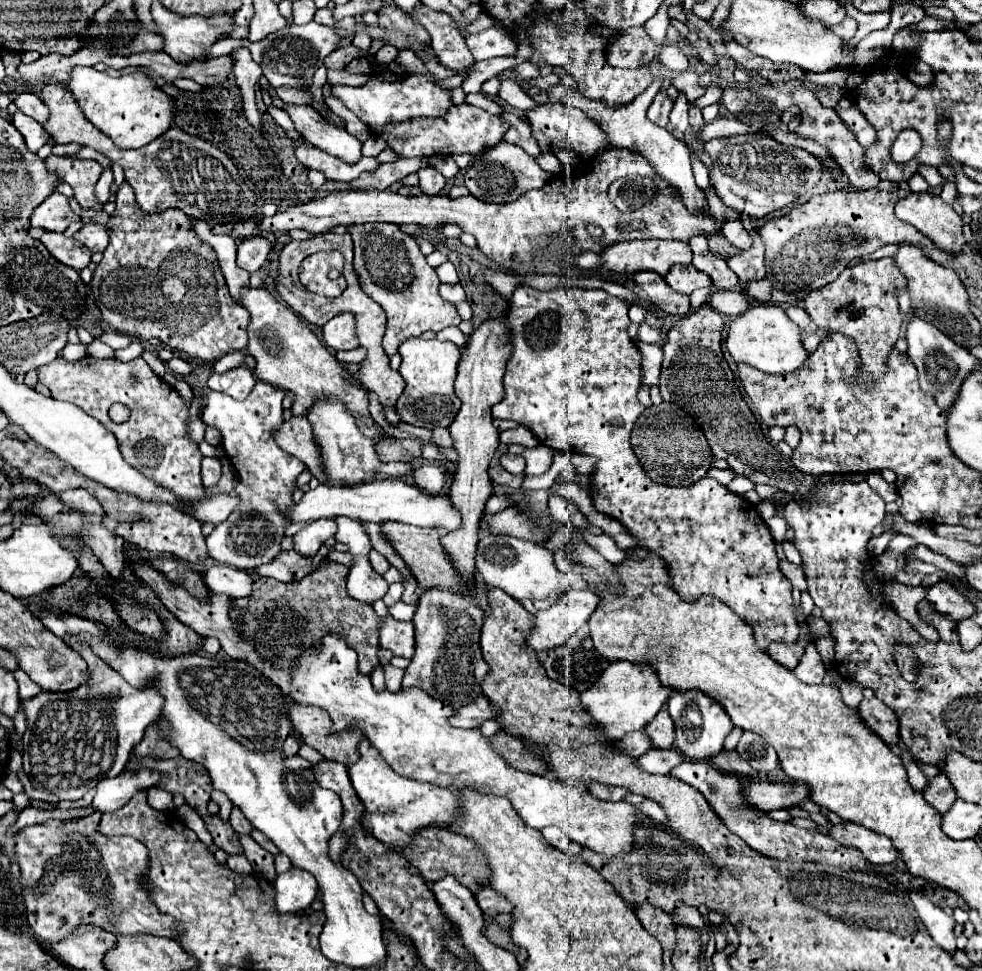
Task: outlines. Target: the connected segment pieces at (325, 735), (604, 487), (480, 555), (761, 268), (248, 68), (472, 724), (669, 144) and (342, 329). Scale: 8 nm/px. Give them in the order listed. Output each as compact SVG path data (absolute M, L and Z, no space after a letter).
M297 703L291 707L291 723L301 735L303 743L317 749L325 759L337 759L345 767L351 767L357 761L357 747L363 739L359 729L331 735L331 719L327 713L317 707L305 707Z
M517 287L513 297L511 297L511 315L509 315L509 327L511 327L511 341L513 341L513 355L507 361L507 371L505 371L505 379L503 379L503 387L505 387L505 399L501 403L497 403L493 407L493 417L495 419L513 419L521 425L525 425L527 429L533 431L533 435L539 439L541 445L553 449L553 451L563 451L563 453L581 453L581 455L595 455L599 457L599 465L593 471L591 479L591 499L593 505L599 513L605 513L613 519L617 519L629 533L631 537L635 537L637 545L641 549L647 549L655 555L659 555L669 569L671 575L671 587L675 593L681 595L681 599L685 599L687 603L693 603L701 597L715 597L719 601L723 601L733 613L737 613L745 623L749 623L755 631L755 641L757 645L765 651L771 643L795 643L795 639L799 637L799 625L797 625L797 615L795 615L795 607L793 607L793 597L791 597L791 583L787 581L787 577L781 573L779 569L779 561L777 561L777 553L775 553L775 541L767 529L767 525L763 523L763 519L757 515L755 505L751 505L749 501L745 501L743 497L731 493L727 487L719 485L715 479L705 477L699 479L697 483L693 483L693 487L665 487L661 483L653 483L643 467L639 465L631 443L629 443L629 435L631 429L635 425L635 421L639 419L639 415L647 409L645 405L639 403L637 399L637 391L641 387L641 353L635 347L635 343L631 341L631 337L627 335L627 327L629 327L629 317L627 317L629 305L625 303L625 299L621 297L613 297L607 291L601 289L585 289L573 287L557 287L551 291L537 291L533 287Z
M485 535L477 545L475 557L477 573L489 587L497 587L509 593L513 599L547 599L553 593L567 593L567 591L585 591L587 583L577 573L561 573L553 563L553 553L541 545L521 541L509 535Z
M741 215L741 221L751 231L753 245L751 251L745 251L745 253L729 259L729 267L739 275L741 283L747 283L751 279L765 277L765 263L763 263L763 243L761 243L757 231L751 227L749 217Z
M235 49L231 55L235 57L233 75L235 75L235 83L239 85L239 91L241 91L245 117L251 127L263 129L261 113L257 111L257 105L255 105L255 85L261 77L261 67L251 59L247 49Z
M479 697L475 703L457 709L457 715L453 715L453 717L449 719L449 723L451 723L453 727L477 729L483 721L495 719L497 715L499 715L499 711L493 709L493 705L489 703L489 699L487 699L487 697Z
M651 87L649 91L645 91L643 95L639 95L635 101L631 101L627 105L605 107L603 101L593 101L593 99L583 97L581 93L575 93L575 95L571 95L569 105L585 111L597 125L603 125L601 129L605 131L605 135L613 147L627 147L627 149L643 153L649 159L649 163L657 169L657 173L665 181L669 181L673 187L677 187L687 209L701 209L703 211L703 209L707 209L707 199L705 199L705 193L695 185L691 163L689 163L689 151L687 151L685 143L677 141L667 129L663 129L647 119L647 107L651 105L655 95L657 95L657 89L653 91L653 87Z
M345 311L337 317L333 317L331 321L327 321L323 325L323 339L325 343L339 351L339 349L357 349L357 335L355 335L355 315Z

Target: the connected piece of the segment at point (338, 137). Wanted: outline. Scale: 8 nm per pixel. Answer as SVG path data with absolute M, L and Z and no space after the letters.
M283 105L283 109L289 113L289 117L295 123L297 133L313 143L315 147L347 161L347 163L355 163L361 159L361 143L351 137L345 129L339 127L327 127L327 123L321 119L321 115L317 115L317 111L313 107L307 105Z

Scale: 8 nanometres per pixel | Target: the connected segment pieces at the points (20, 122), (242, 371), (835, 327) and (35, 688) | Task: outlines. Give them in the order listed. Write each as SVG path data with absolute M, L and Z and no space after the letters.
M15 111L13 115L13 125L17 127L17 131L23 135L27 147L31 151L39 151L45 143L49 143L49 133L43 129L41 123L37 123L33 117L27 117L21 111Z
M243 365L237 367L237 369L231 369L227 373L213 373L207 381L207 385L213 391L227 393L237 401L243 401L253 391L255 383L257 383L257 379L253 377L251 369L247 369Z
M893 257L865 261L865 263L859 263L855 267L849 267L837 277L837 281L829 283L817 291L811 291L805 297L805 311L819 327L849 335L857 341L857 347L861 351L861 359L865 365L861 371L865 375L861 375L861 377L869 377L869 383L883 375L885 365L887 365L887 355L895 347L895 341L899 339L899 329L901 329L901 323L907 319L909 309L911 309L911 299L907 293L907 283L905 283L905 277L899 273L899 267L895 265Z
M21 669L15 671L15 679L17 679L17 683L19 683L19 695L21 695L23 699L31 699L33 695L39 695L39 693L43 691L43 689L41 689L37 683L33 683L33 681L27 677L27 673L21 671Z

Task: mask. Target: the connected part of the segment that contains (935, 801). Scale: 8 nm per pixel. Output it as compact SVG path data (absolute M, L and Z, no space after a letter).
M943 773L929 781L929 785L927 785L923 797L925 797L927 803L933 805L941 815L943 815L945 811L949 811L949 807L953 807L955 799L957 799L953 785L949 783L949 779L947 779Z

